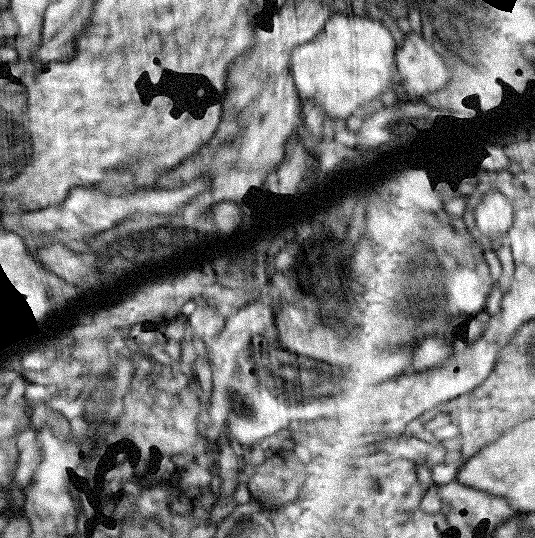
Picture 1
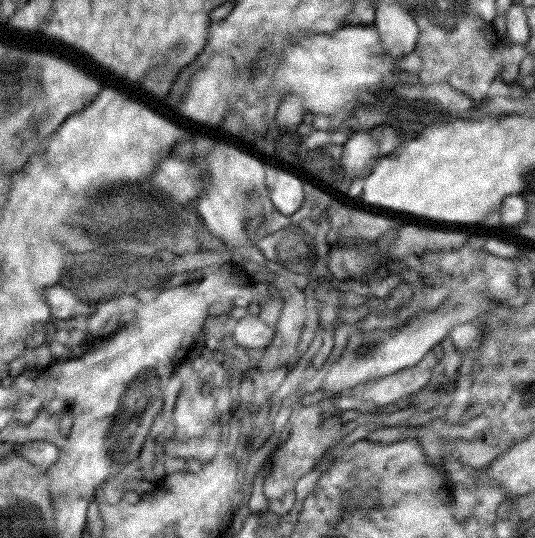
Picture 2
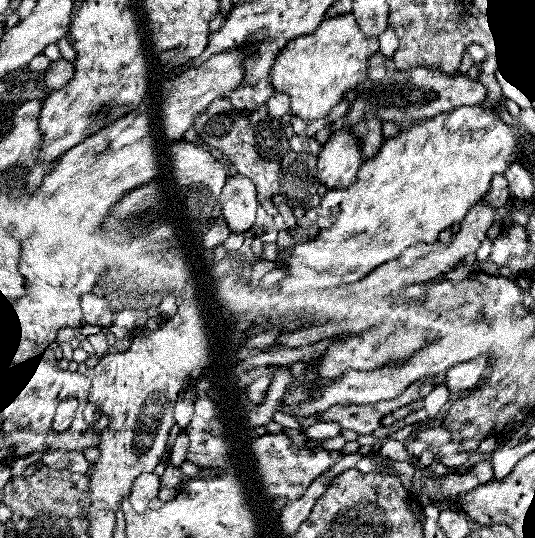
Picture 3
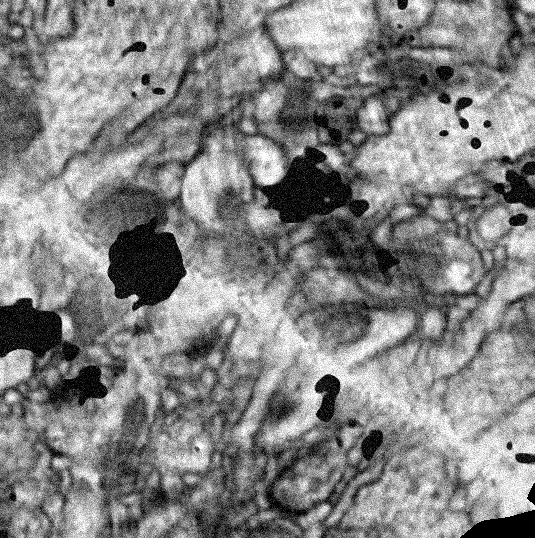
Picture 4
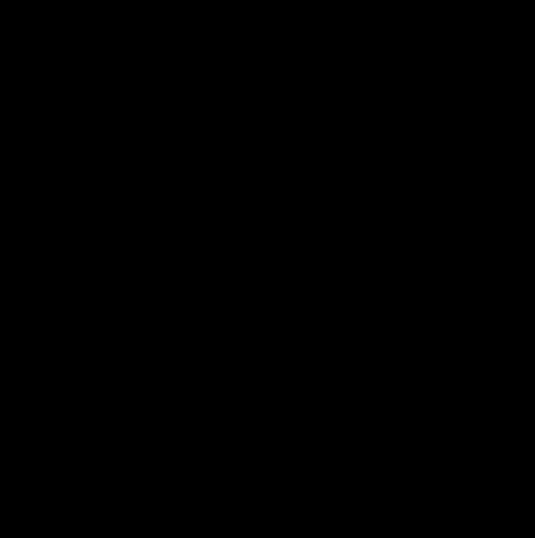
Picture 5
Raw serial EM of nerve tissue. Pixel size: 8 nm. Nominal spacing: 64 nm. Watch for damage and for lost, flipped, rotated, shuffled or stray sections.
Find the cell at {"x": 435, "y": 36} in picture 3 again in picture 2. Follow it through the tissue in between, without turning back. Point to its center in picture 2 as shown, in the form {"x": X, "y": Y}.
{"x": 456, "y": 47}

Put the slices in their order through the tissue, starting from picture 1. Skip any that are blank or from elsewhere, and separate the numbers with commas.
1, 4, 2, 3

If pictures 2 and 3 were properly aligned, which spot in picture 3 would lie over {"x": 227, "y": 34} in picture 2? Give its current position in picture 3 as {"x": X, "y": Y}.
{"x": 225, "y": 39}

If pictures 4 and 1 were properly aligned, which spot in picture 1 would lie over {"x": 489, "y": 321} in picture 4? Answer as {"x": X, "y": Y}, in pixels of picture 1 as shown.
{"x": 504, "y": 341}

